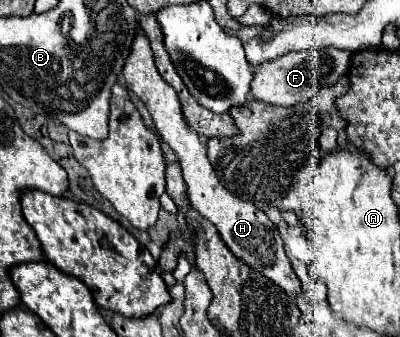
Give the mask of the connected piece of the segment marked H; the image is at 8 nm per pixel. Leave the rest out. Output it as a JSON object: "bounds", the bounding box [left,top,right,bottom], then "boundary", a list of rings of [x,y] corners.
{"bounds":[122,29,302,297],"boundary":[[[138,29],[136,37],[134,37],[134,43],[132,43],[132,49],[126,59],[122,75],[124,75],[126,87],[132,93],[136,93],[142,99],[142,103],[146,105],[146,109],[150,111],[160,137],[176,153],[178,163],[182,167],[182,177],[186,183],[186,195],[188,195],[190,207],[194,211],[198,211],[198,215],[204,215],[218,229],[218,235],[222,237],[226,247],[240,261],[244,261],[248,267],[256,269],[258,273],[268,277],[272,283],[282,287],[290,297],[298,297],[302,293],[302,285],[290,265],[290,259],[284,253],[282,239],[280,239],[276,227],[270,223],[270,219],[266,217],[264,211],[254,207],[250,201],[242,201],[240,197],[228,193],[224,189],[224,185],[218,181],[218,177],[208,161],[206,145],[200,141],[200,135],[192,133],[192,129],[188,129],[188,123],[184,123],[184,113],[180,109],[176,91],[156,71],[156,65],[152,59],[152,49],[150,49],[148,39],[144,37],[142,29]]]}

